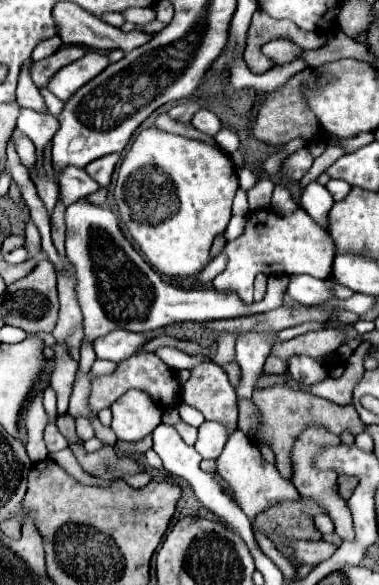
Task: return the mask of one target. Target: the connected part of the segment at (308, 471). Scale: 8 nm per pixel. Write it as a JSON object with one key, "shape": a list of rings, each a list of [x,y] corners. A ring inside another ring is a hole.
{"shape":[[[307,428],[299,440],[295,442],[293,446],[293,486],[297,488],[297,492],[301,496],[311,496],[315,498],[325,510],[327,514],[331,516],[331,520],[335,522],[335,532],[339,534],[341,540],[353,540],[353,516],[345,504],[345,500],[337,494],[337,472],[335,470],[318,470],[315,467],[315,455],[325,446],[331,446],[331,444],[339,444],[339,436],[323,430],[323,428]]]}

